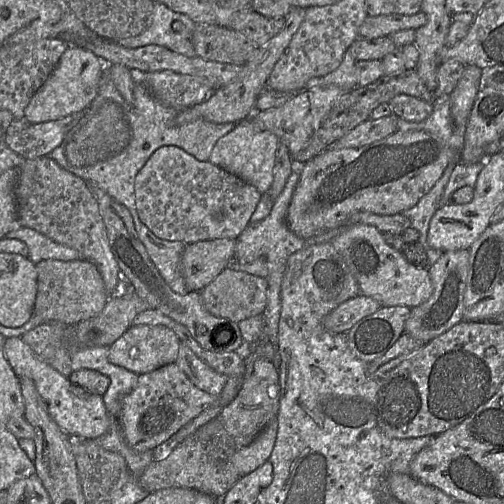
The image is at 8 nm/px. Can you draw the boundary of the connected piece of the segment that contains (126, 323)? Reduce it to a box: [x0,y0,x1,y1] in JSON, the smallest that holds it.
[21,294,150,377]

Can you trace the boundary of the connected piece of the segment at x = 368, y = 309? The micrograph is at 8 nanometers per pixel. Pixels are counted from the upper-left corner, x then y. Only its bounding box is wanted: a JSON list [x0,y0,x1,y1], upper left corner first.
[322,294,380,333]

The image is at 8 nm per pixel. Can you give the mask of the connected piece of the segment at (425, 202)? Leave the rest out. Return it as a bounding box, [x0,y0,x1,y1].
[401,162,456,268]

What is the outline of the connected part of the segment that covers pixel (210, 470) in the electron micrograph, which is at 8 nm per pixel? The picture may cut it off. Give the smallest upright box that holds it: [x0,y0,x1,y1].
[138,342,280,498]

